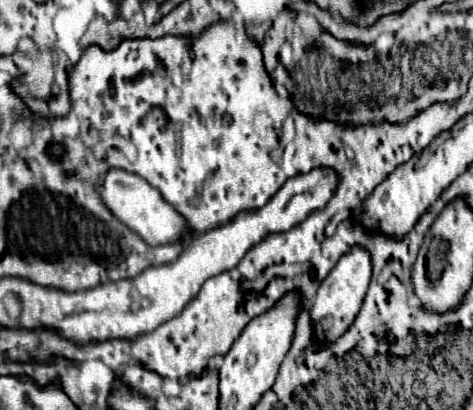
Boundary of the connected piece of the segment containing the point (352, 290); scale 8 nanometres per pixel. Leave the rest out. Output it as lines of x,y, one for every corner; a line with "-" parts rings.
361,245
351,247
351,251
339,259
339,263
323,279
323,283
317,291
315,303
311,307
311,319
315,323
317,341
335,341
353,323
355,315
361,309
361,303
363,303
363,297
371,283
371,277
373,277
371,253
367,249
363,249

